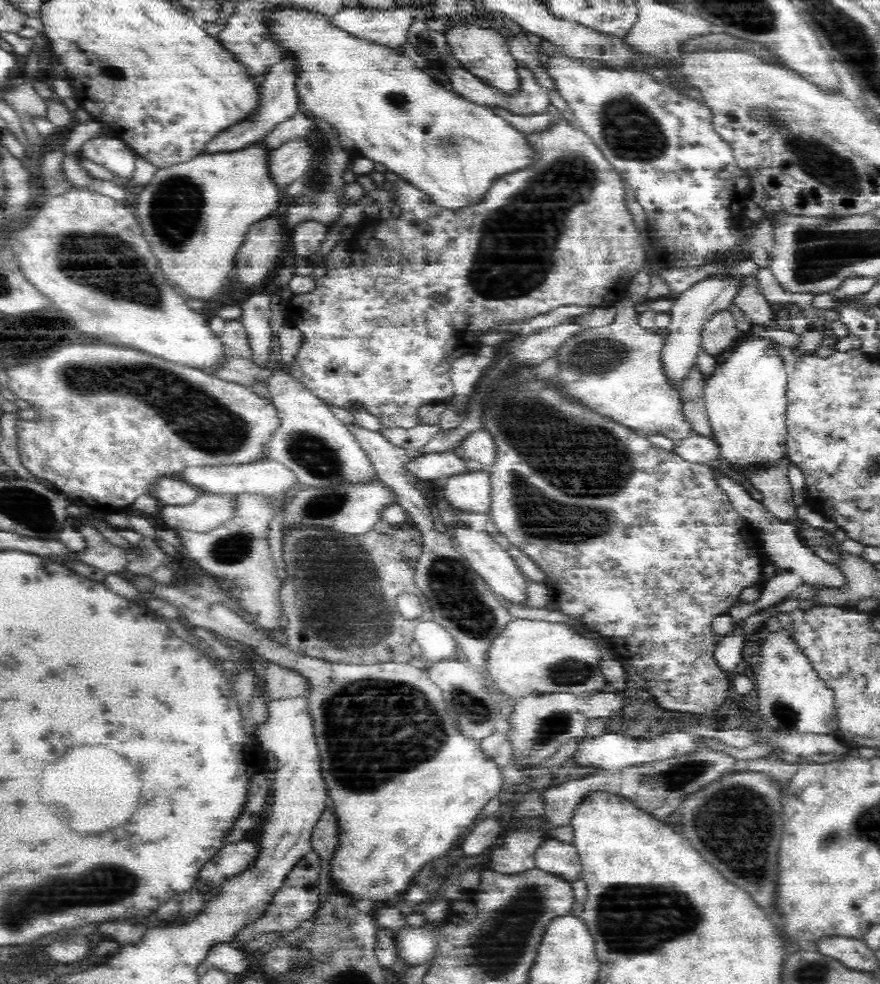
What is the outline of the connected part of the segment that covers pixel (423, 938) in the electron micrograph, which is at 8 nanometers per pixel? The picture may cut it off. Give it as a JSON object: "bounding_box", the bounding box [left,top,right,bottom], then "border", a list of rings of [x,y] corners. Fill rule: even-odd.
{"bounding_box":[392,924,437,967],"border":[[[407,924],[394,929],[392,939],[396,947],[396,958],[399,956],[414,967],[432,960],[435,956],[437,933],[434,931]]]}

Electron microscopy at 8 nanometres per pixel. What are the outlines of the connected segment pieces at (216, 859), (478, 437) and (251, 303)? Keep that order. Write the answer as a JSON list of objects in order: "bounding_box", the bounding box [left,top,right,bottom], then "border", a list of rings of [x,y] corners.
[{"bounding_box":[199,842,256,885],"border":[[[234,842],[234,844],[224,844],[210,860],[208,864],[204,864],[199,872],[200,880],[203,880],[208,885],[220,884],[220,880],[224,876],[236,874],[240,870],[244,870],[256,853],[256,847],[253,842]]]},{"bounding_box":[459,429,498,467],"border":[[[488,429],[471,432],[459,446],[462,448],[463,459],[488,467],[492,467],[496,462],[498,447],[495,443],[495,436]]]},{"bounding_box":[241,293,274,367],"border":[[[268,293],[252,294],[248,300],[241,304],[243,315],[241,321],[246,327],[250,337],[253,356],[252,359],[258,365],[271,367],[274,362],[267,362],[271,352],[270,309],[271,295]]]}]

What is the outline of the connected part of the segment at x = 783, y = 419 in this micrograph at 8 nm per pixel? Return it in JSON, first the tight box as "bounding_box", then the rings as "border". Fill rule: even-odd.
{"bounding_box":[704,339,789,473],"border":[[[752,339],[741,342],[731,350],[717,365],[714,374],[704,385],[704,406],[708,415],[712,439],[718,449],[718,458],[722,464],[728,464],[734,472],[763,473],[782,463],[789,462],[788,429],[787,429],[787,374],[782,359],[776,356],[776,351],[770,349],[766,339]]]}

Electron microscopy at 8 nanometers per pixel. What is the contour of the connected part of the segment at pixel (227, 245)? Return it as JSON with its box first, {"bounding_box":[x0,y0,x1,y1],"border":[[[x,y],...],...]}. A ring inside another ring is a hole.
{"bounding_box":[133,146,282,300],"border":[[[252,146],[240,152],[197,155],[184,163],[157,167],[152,180],[138,188],[133,195],[136,219],[142,228],[148,247],[156,259],[160,273],[168,287],[187,300],[216,300],[222,298],[228,288],[230,272],[234,268],[236,252],[244,242],[249,228],[270,217],[280,206],[282,193],[272,186],[266,173],[268,150]]]}

